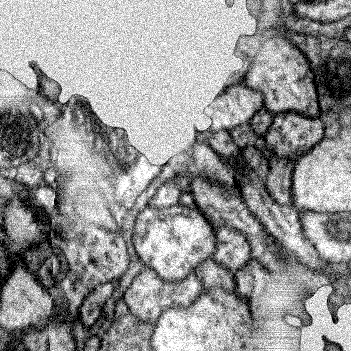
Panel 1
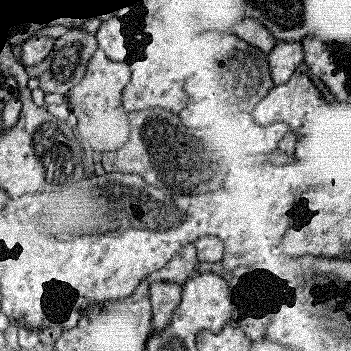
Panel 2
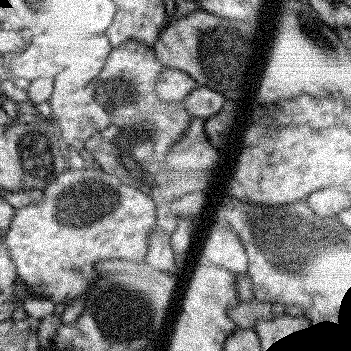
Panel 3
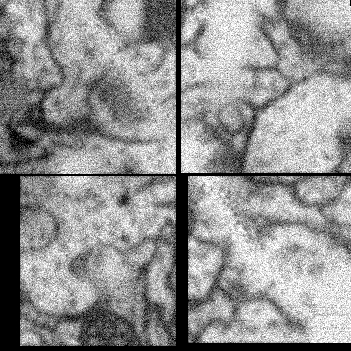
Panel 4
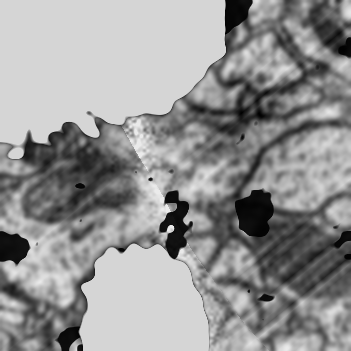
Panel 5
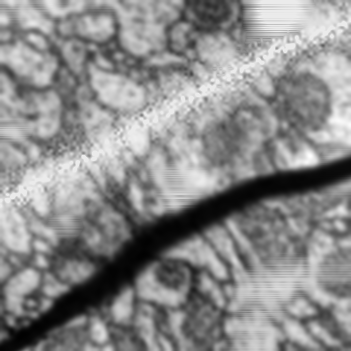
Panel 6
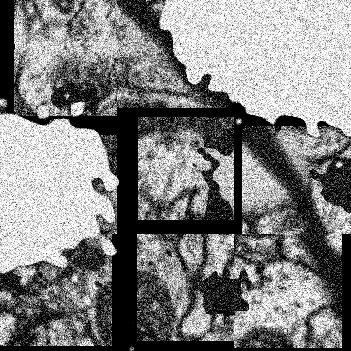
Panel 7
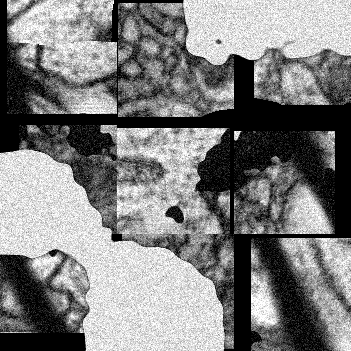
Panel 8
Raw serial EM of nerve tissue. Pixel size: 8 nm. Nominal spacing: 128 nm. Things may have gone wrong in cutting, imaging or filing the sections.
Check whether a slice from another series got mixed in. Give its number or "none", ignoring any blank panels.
6

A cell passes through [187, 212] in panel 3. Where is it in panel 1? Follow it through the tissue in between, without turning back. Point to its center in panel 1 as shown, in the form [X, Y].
[169, 195]

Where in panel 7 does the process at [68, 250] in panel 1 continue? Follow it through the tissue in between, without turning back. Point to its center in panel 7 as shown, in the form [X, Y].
[141, 278]

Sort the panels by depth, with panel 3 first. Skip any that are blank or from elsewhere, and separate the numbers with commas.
3, 5, 2, 7, 4, 8, 1

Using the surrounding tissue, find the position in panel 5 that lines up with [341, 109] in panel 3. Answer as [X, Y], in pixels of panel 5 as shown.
[344, 119]

